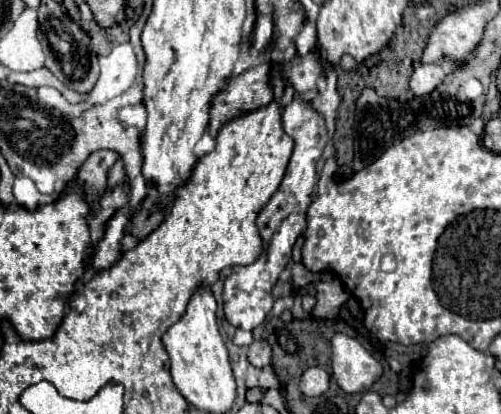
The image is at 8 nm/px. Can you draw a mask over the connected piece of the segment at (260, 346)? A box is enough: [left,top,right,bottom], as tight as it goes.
[248,339,272,369]

